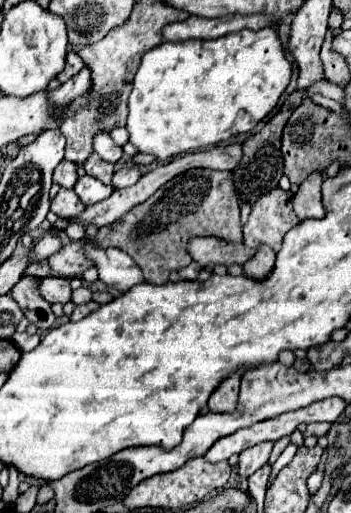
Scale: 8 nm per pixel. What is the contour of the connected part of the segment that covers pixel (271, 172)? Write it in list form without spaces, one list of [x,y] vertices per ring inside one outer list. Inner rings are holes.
[[[297,90],[293,92],[285,104],[281,106],[281,110],[261,128],[261,132],[257,132],[255,136],[251,136],[249,140],[245,140],[243,144],[243,158],[241,162],[235,166],[235,170],[231,170],[231,176],[233,176],[233,188],[239,196],[239,204],[249,204],[253,206],[261,194],[267,194],[271,192],[281,176],[283,176],[283,156],[281,156],[281,130],[287,122],[287,118],[291,116],[291,112],[301,104],[303,100],[303,90]]]

